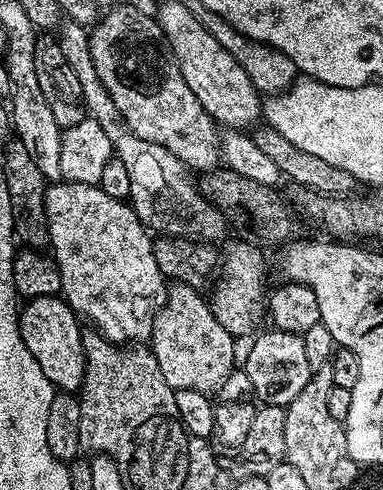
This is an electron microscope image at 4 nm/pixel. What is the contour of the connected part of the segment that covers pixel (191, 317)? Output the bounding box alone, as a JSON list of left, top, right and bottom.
[151,283,235,394]

